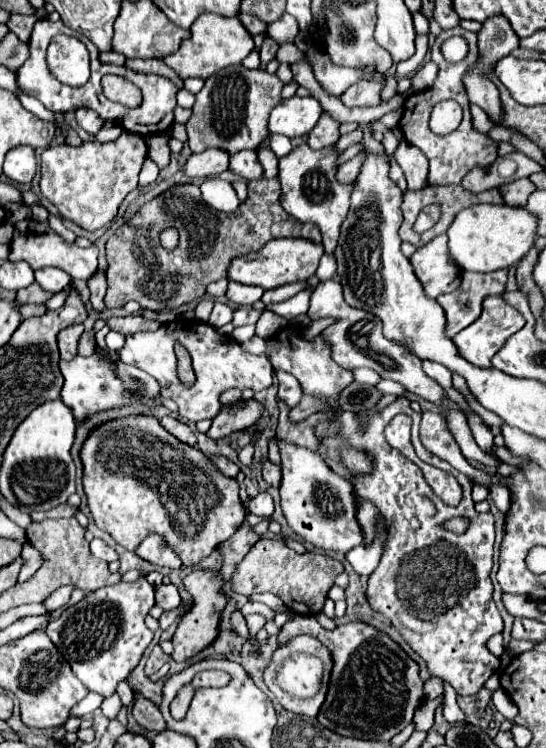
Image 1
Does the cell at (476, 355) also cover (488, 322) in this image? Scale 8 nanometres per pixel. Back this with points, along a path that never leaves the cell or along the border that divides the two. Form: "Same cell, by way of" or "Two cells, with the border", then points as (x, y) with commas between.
Same cell, by way of (480, 339)

